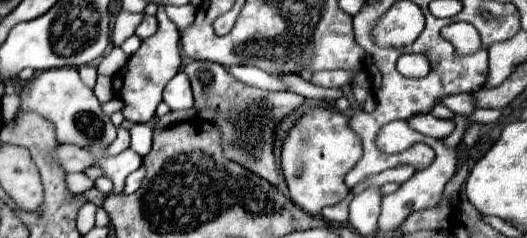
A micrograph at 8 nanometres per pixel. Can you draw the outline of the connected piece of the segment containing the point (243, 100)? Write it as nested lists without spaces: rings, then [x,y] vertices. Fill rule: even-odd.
[[[190,62],[184,72],[190,78],[192,92],[194,92],[194,108],[198,112],[202,110],[214,110],[214,118],[210,120],[222,134],[222,150],[224,156],[250,172],[258,174],[260,178],[268,180],[272,186],[278,188],[280,176],[276,168],[276,158],[274,158],[274,134],[276,126],[296,112],[306,98],[294,92],[270,92],[262,88],[252,88],[246,86],[238,80],[234,80],[220,64],[210,64],[210,62]]]

